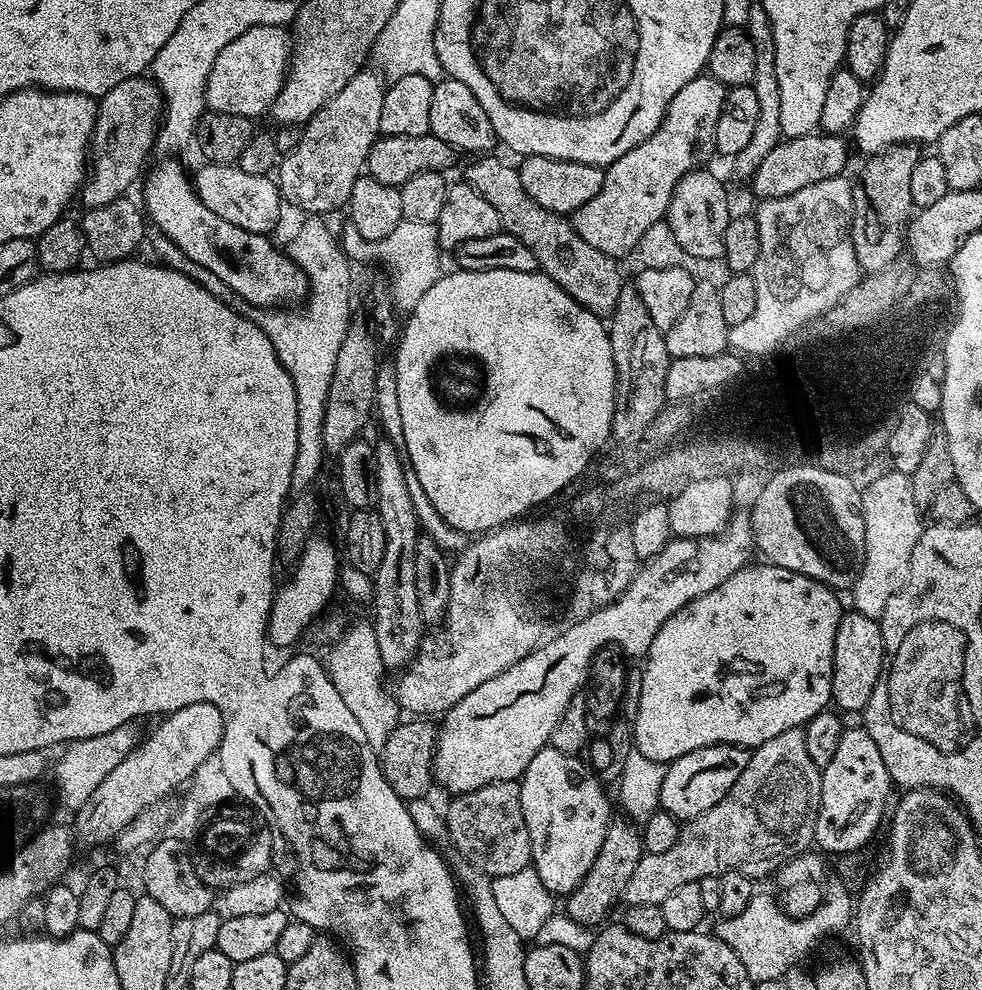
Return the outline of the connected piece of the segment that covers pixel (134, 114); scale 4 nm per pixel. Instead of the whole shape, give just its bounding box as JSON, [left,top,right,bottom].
[78,75,164,209]

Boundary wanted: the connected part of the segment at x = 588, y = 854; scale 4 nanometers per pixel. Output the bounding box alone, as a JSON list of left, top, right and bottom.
[518,746,614,898]

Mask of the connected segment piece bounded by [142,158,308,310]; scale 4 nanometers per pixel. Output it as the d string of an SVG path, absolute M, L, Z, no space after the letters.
M161 159L160 165L147 173L148 181L147 176L143 181L142 208L147 219L162 230L178 250L198 262L198 266L210 270L210 274L218 274L233 297L241 296L246 303L253 304L253 309L276 310L281 306L299 305L307 297L308 279L287 251L283 247L275 248L267 235L247 232L242 226L234 226L234 222L226 222L226 218L218 218L218 214L198 198L195 183L176 160L179 159Z

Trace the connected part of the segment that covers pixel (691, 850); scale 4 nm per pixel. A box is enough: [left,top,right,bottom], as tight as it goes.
[623,728,822,905]

